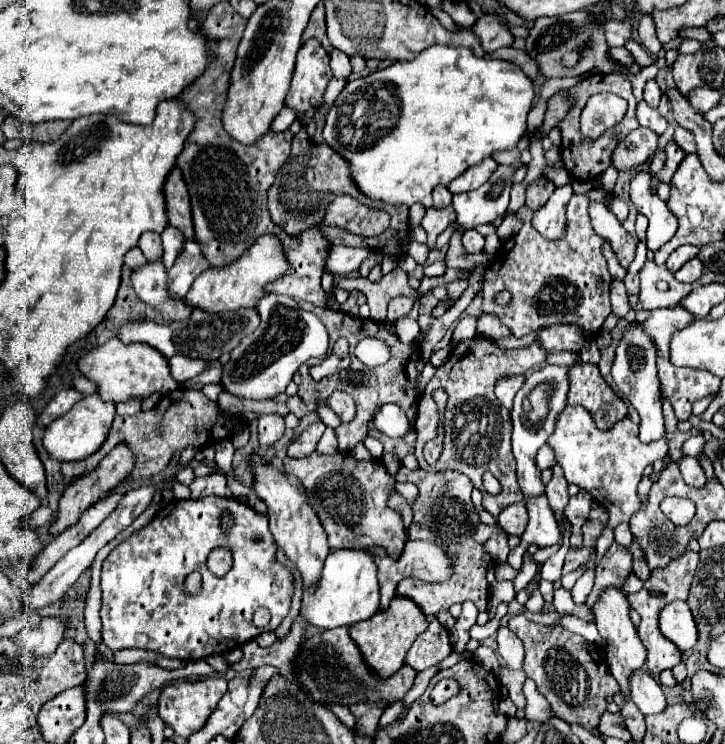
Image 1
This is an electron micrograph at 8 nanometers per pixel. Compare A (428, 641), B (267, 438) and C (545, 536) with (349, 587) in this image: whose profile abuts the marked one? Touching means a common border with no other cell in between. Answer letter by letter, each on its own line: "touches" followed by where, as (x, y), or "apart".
A: apart
B: apart
C: apart

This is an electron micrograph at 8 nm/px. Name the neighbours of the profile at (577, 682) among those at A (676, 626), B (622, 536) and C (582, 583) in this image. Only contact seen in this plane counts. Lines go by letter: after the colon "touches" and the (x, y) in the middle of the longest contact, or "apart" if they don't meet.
A: apart
B: apart
C: apart

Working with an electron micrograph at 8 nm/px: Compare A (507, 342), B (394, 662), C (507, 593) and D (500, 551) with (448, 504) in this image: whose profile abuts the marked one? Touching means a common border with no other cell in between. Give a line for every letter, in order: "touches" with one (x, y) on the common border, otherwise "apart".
A: apart
B: touches (413, 602)
C: touches (488, 599)
D: touches (488, 553)

